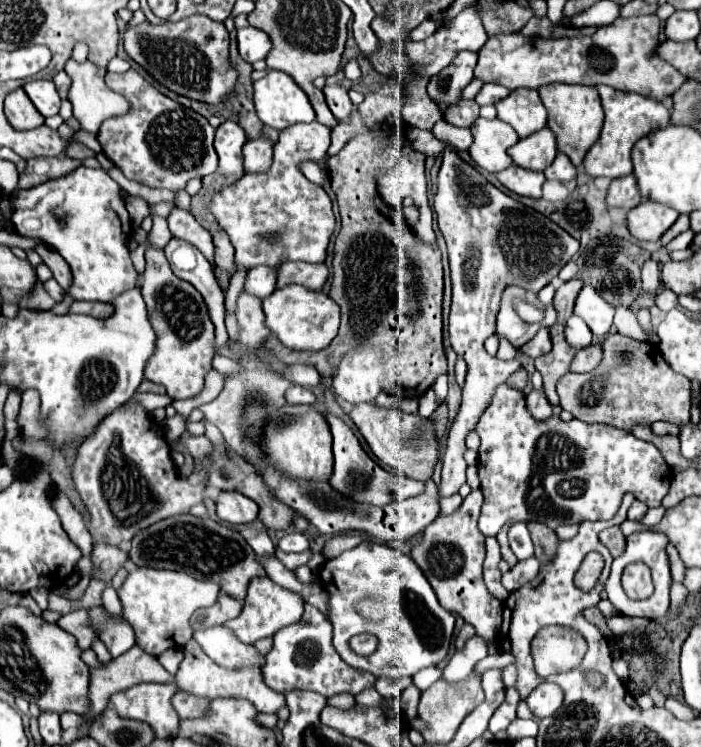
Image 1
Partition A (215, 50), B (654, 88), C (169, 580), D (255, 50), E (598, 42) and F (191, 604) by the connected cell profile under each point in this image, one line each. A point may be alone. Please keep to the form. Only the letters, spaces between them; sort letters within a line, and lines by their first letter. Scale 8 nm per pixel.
A
B E
C F
D

